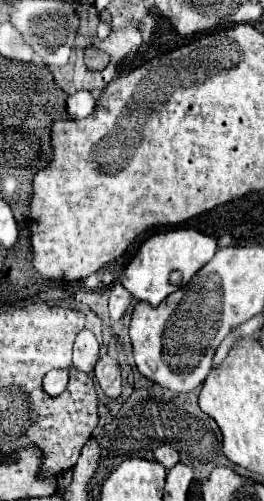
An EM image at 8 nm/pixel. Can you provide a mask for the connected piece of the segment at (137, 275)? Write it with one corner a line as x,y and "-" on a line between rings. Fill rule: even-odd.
172,228
150,236
136,256
130,260
122,274
122,286
136,298
158,306
166,296
180,290
190,282
190,278
214,256
216,240
200,234
194,228

